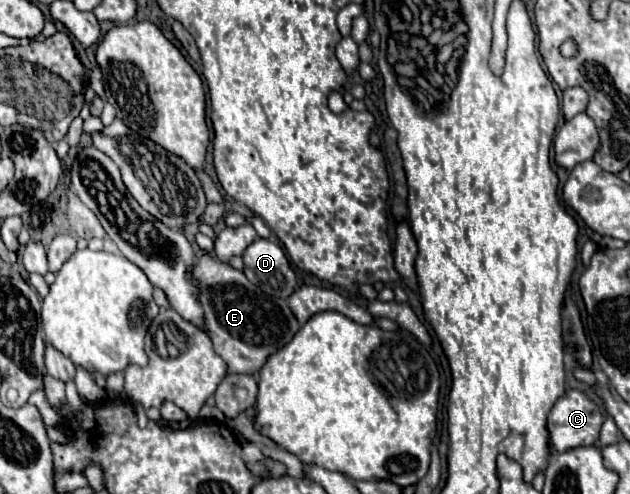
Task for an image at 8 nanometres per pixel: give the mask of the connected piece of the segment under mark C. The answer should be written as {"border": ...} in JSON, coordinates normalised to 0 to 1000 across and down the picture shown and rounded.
{"border":[[[902,789],[870,838],[870,887],[879,915],[940,903],[952,879],[956,838],[921,789]]]}

